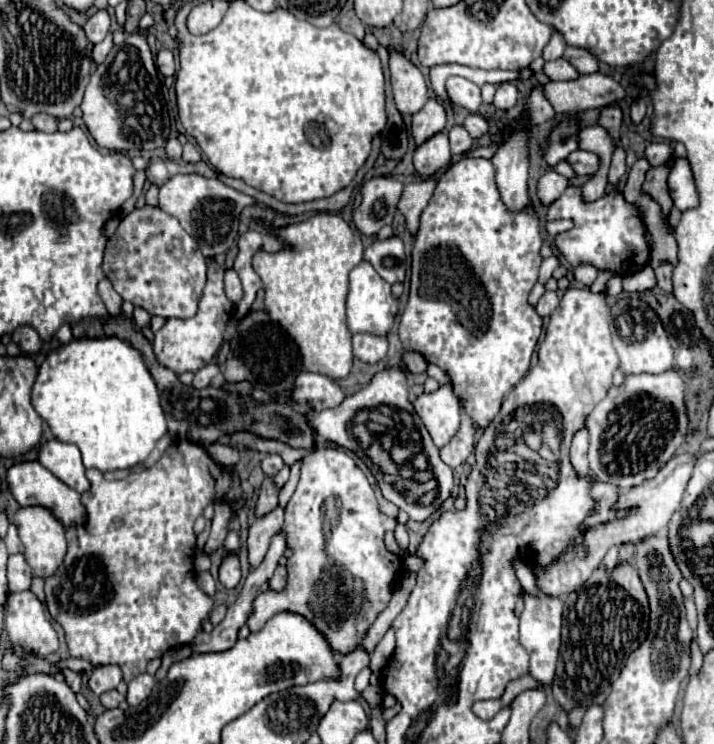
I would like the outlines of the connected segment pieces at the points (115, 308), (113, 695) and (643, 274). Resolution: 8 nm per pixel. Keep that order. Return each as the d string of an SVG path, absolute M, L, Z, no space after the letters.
M105 277L105 279L101 279L101 283L99 283L97 287L99 287L99 295L101 295L101 299L103 299L107 311L109 311L111 315L119 315L119 313L121 313L121 297L119 297L117 291L113 289L111 281Z
M107 691L101 695L101 705L105 709L115 709L115 707L119 707L121 701L123 701L123 695L119 695L117 691Z
M643 267L631 275L625 275L623 277L623 289L625 291L647 291L655 287L655 273L653 273L653 267Z

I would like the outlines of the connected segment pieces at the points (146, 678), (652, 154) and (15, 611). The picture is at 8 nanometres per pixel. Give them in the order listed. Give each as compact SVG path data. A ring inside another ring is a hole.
M141 673L135 679L131 679L129 689L127 689L127 703L139 705L143 699L149 697L153 685L155 685L155 679L149 673Z
M667 141L651 143L651 145L645 149L645 157L647 157L651 166L658 166L671 161L674 154L673 147Z
M31 591L9 595L5 625L13 645L21 645L27 653L47 657L59 647L57 633L45 617L43 603Z

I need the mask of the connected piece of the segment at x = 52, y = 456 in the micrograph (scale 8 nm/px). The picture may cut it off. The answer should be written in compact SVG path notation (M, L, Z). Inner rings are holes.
M49 439L39 449L39 463L71 489L79 493L85 493L89 489L89 481L85 477L85 467L81 463L81 453L77 445Z

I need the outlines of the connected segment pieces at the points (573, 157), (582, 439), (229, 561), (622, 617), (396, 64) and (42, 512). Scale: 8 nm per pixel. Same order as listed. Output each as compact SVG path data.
M577 149L577 151L573 151L573 153L567 157L567 161L573 165L575 173L581 175L581 177L583 177L583 175L591 177L591 175L595 175L597 169L599 169L599 157L597 157L595 153L589 153L589 151Z
M581 427L581 429L573 435L573 443L571 443L571 463L573 463L573 467L575 467L581 475L587 475L587 473L589 473L587 447L589 447L589 431L587 431L587 427Z
M227 553L221 561L221 567L219 567L219 581L223 587L231 589L239 583L241 579L241 569L239 569L239 557L235 553Z
M633 565L615 567L613 573L607 573L603 567L595 569L579 591L573 591L565 597L561 653L557 663L557 675L553 679L555 701L565 711L571 711L573 707L579 705L589 705L595 695L603 693L603 689L609 689L609 685L619 677L629 653L633 653L647 639L647 633L649 633L649 599L635 567Z
M393 47L389 49L389 69L397 109L401 113L413 115L429 99L425 77L405 55L401 55Z
M33 505L33 507L21 507L15 517L13 517L13 523L17 525L19 529L19 537L23 541L23 555L27 559L27 563L31 565L33 569L33 575L39 575L39 577L47 577L47 575L53 575L59 567L59 563L63 563L63 557L65 557L65 551L67 551L67 541L65 541L65 527L63 523L47 509L47 507L41 507L41 505Z

